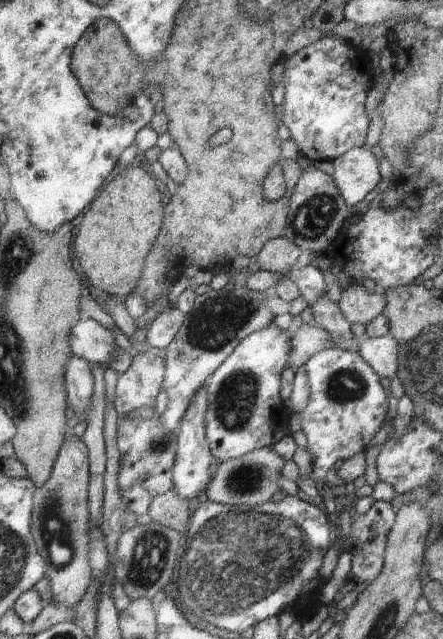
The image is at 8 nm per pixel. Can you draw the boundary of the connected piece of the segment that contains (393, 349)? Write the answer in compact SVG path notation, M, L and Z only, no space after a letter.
M389 335L379 338L363 337L359 340L357 352L369 365L369 368L379 376L382 383L396 375L398 344Z

